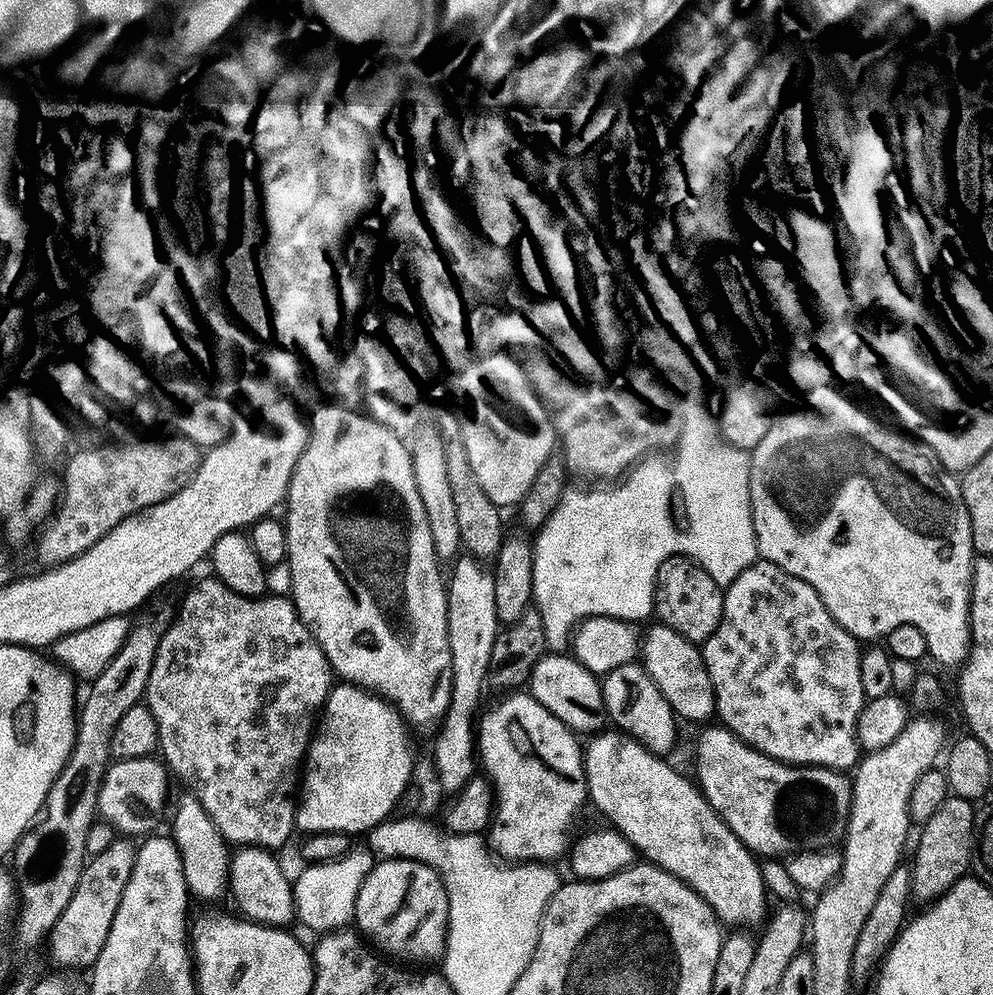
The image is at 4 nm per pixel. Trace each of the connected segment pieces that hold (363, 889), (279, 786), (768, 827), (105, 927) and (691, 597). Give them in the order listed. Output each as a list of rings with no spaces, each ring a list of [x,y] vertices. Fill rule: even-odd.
[[[381,859],[359,888],[354,924],[365,941],[371,942],[381,953],[389,952],[384,954],[397,961],[439,961],[444,954],[444,945],[448,943],[445,886],[432,868],[416,860]]]
[[[209,578],[201,584],[194,585],[192,592],[184,596],[176,621],[173,619],[163,632],[142,699],[156,723],[158,752],[169,773],[175,779],[177,776],[188,787],[185,789],[199,802],[202,810],[206,810],[210,822],[214,822],[214,826],[224,835],[229,845],[265,850],[277,850],[276,848],[282,847],[291,838],[292,832],[294,833],[296,828],[294,797],[298,792],[302,765],[308,755],[308,745],[314,735],[318,713],[323,709],[328,693],[334,687],[334,673],[330,662],[322,646],[318,646],[312,631],[305,626],[304,619],[297,614],[295,604],[291,599],[284,597],[283,600],[280,596],[272,595],[265,595],[263,598],[243,596],[230,590],[221,580],[215,578]]]
[[[723,726],[701,727],[700,737],[696,740],[696,776],[695,783],[704,800],[713,811],[724,820],[733,834],[746,845],[748,851],[760,858],[788,858],[805,849],[824,850],[832,839],[839,837],[841,819],[846,805],[852,799],[852,785],[843,771],[831,768],[814,768],[783,764],[772,760],[761,752],[755,752],[744,741],[739,740],[729,728]]]
[[[128,838],[113,839],[106,850],[87,861],[74,888],[73,897],[66,903],[66,910],[62,910],[48,940],[52,960],[58,967],[88,970],[96,963],[106,942],[106,934],[110,934],[110,926],[114,926],[118,902],[122,902],[122,890],[126,890],[126,882],[130,882],[135,861],[136,848]]]
[[[671,555],[661,560],[656,571],[656,585],[652,591],[652,604],[656,608],[655,619],[686,638],[692,644],[703,645],[718,630],[724,605],[724,588],[706,570],[697,566],[687,556]]]

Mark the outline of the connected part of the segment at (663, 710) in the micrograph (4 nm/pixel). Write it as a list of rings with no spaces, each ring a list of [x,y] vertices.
[[[639,663],[624,664],[605,673],[600,680],[600,697],[604,699],[602,709],[605,717],[612,720],[617,729],[633,736],[650,752],[668,754],[676,744],[678,719],[666,698],[658,690]]]

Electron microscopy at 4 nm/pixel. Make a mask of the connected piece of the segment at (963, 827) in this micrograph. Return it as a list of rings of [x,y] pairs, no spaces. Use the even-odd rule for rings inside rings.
[[[949,795],[948,799],[934,810],[934,814],[919,829],[916,853],[912,856],[912,896],[931,902],[950,891],[963,876],[969,875],[972,867],[972,832],[968,829],[968,812],[973,801]]]

